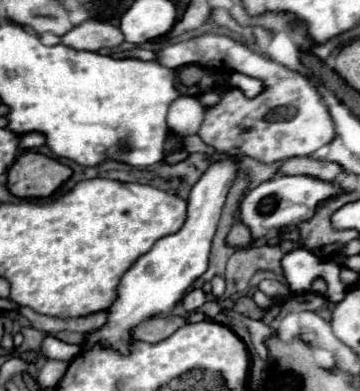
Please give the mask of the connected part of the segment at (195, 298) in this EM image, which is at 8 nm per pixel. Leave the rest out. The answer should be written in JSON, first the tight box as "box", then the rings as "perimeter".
{"box":[181,289,205,311],"perimeter":[[[193,289],[193,291],[189,291],[183,299],[181,299],[181,305],[183,305],[183,309],[185,311],[197,311],[201,305],[205,303],[205,293],[201,291],[201,289]]]}

